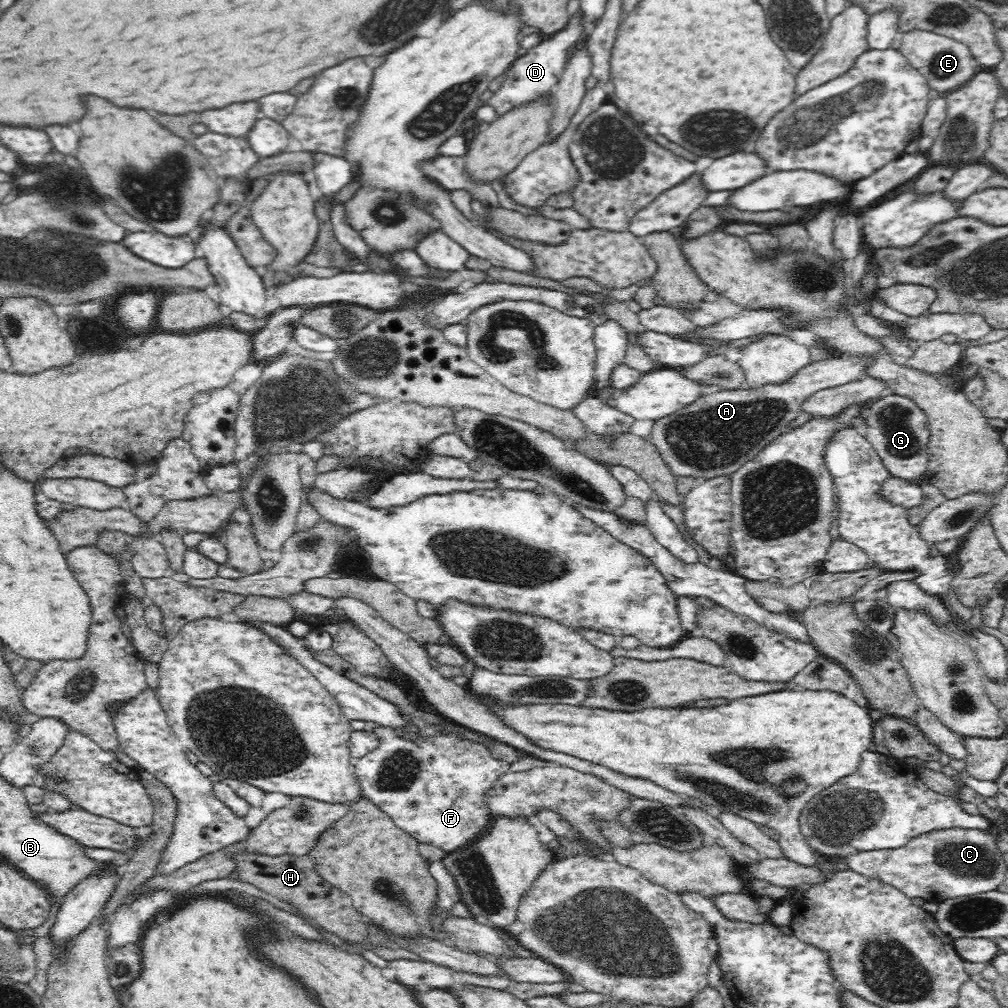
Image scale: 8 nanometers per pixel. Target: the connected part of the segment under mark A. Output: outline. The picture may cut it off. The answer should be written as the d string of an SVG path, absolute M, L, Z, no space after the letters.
M836 355L832 359L812 361L786 383L748 389L711 389L677 413L656 420L649 441L675 478L700 478L703 482L718 476L729 477L780 433L788 431L788 424L798 418L802 405L815 392L858 381L872 362L872 357Z

